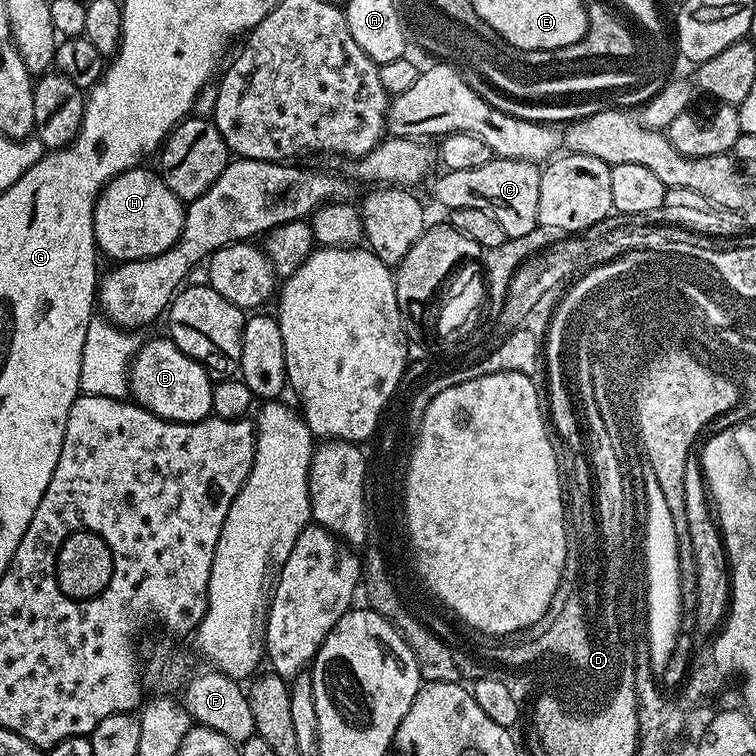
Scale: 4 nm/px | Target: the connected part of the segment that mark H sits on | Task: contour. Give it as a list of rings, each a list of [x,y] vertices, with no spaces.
[[[148,166],[131,168],[122,174],[118,174],[100,191],[94,206],[94,238],[96,247],[112,259],[112,262],[125,260],[145,260],[151,256],[162,254],[178,242],[184,225],[185,201],[179,200],[166,186],[166,182],[160,177],[159,171],[148,169]]]

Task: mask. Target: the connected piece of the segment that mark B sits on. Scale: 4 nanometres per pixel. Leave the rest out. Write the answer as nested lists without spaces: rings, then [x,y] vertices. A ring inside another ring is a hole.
[[[161,334],[157,340],[148,340],[139,345],[128,370],[128,390],[131,399],[141,408],[150,410],[163,420],[173,420],[176,424],[189,424],[205,420],[212,415],[213,377],[208,375],[194,358],[190,358],[167,335]]]

